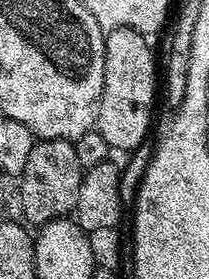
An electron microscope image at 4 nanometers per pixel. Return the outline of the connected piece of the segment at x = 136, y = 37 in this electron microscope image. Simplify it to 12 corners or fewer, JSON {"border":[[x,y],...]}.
{"border":[[146,35],[105,36],[95,128],[116,153],[143,144],[157,52]]}

